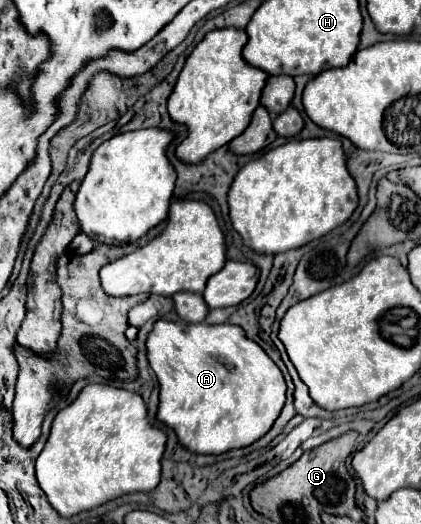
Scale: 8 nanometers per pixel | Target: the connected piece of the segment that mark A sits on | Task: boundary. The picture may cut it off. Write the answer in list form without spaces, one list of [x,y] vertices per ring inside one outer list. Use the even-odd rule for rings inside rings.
[[[157,320],[149,338],[147,338],[147,358],[149,358],[149,364],[151,368],[155,370],[157,374],[157,380],[159,380],[159,386],[161,386],[161,392],[159,392],[159,412],[157,412],[157,418],[161,422],[165,422],[169,428],[175,430],[175,434],[179,436],[179,442],[195,452],[195,454],[223,454],[227,450],[233,450],[233,448],[243,448],[243,446],[249,446],[253,444],[255,440],[259,440],[263,434],[269,432],[269,428],[273,426],[273,422],[280,414],[283,404],[285,404],[285,380],[283,380],[283,374],[277,364],[263,352],[263,348],[259,344],[255,344],[253,340],[249,340],[245,336],[245,332],[241,330],[241,326],[233,326],[233,324],[189,324],[189,322],[169,322],[169,320]],[[193,328],[225,328],[223,332],[211,332],[211,338],[193,338]]]

